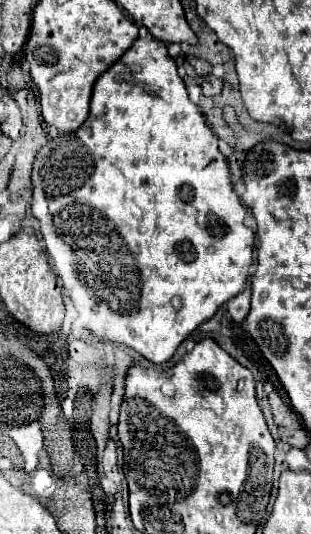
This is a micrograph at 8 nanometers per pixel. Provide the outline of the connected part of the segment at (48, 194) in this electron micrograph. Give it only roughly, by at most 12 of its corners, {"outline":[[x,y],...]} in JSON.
{"outline":[[137,39],[31,213],[73,337],[153,365],[249,279],[255,231]]}

